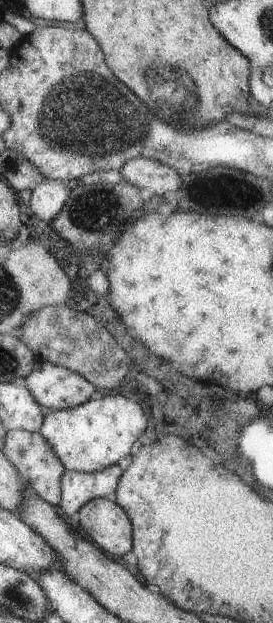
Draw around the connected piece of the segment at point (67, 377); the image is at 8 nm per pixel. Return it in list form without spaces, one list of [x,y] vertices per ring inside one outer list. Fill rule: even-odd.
[[[36,361],[24,379],[32,397],[51,411],[76,408],[96,390],[78,373],[48,362]]]

